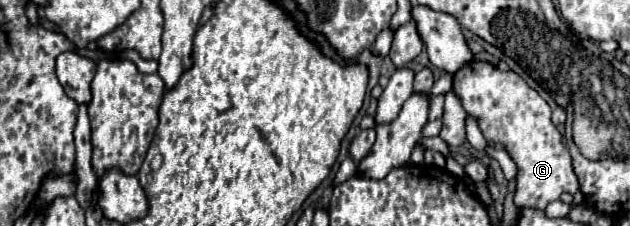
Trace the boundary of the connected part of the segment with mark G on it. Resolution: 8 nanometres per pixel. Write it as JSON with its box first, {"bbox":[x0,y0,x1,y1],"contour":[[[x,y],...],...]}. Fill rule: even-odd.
{"bbox":[453,61,579,209],"contour":[[[469,61],[465,67],[461,67],[453,75],[453,93],[461,99],[465,111],[479,121],[479,129],[483,131],[483,137],[488,142],[501,143],[507,149],[509,157],[515,161],[517,165],[515,205],[517,207],[543,209],[547,207],[547,203],[559,199],[561,193],[571,193],[571,195],[577,193],[579,183],[577,183],[577,175],[573,173],[571,155],[569,155],[569,149],[561,141],[561,133],[551,123],[551,107],[515,71],[501,71],[495,65],[485,63],[485,61]]]}

